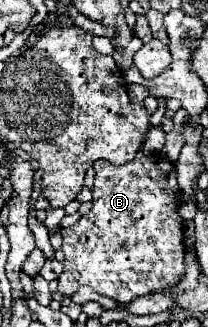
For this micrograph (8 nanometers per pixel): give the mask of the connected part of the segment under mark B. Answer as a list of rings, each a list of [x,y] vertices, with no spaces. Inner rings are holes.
[[[142,151],[136,153],[136,157],[130,161],[130,163],[124,163],[124,165],[110,165],[108,161],[96,161],[94,163],[94,169],[96,169],[96,177],[94,177],[94,199],[92,199],[92,209],[82,215],[82,219],[78,223],[74,223],[72,227],[66,227],[62,229],[62,237],[64,237],[64,243],[62,243],[62,251],[66,255],[66,261],[64,261],[64,271],[62,275],[58,277],[58,293],[62,293],[62,297],[72,297],[78,287],[82,285],[88,285],[92,287],[94,291],[98,291],[100,295],[106,295],[118,303],[130,303],[132,299],[140,297],[140,295],[148,295],[148,293],[158,293],[158,291],[168,291],[172,289],[176,283],[182,281],[186,269],[184,269],[184,243],[182,243],[182,217],[178,215],[178,207],[182,205],[182,191],[176,183],[176,169],[174,165],[164,159],[162,155],[154,153],[154,155],[144,155]]]

